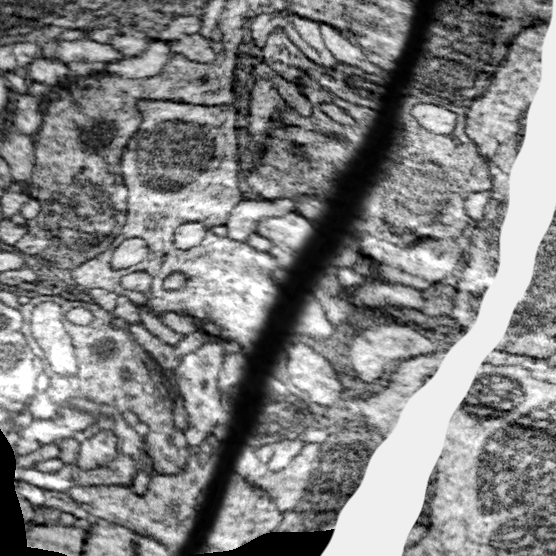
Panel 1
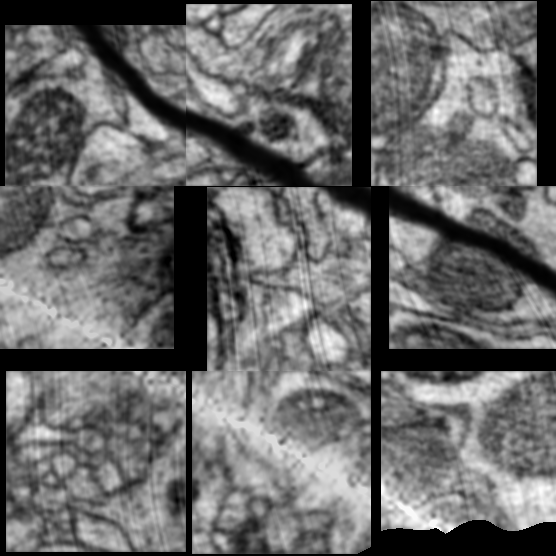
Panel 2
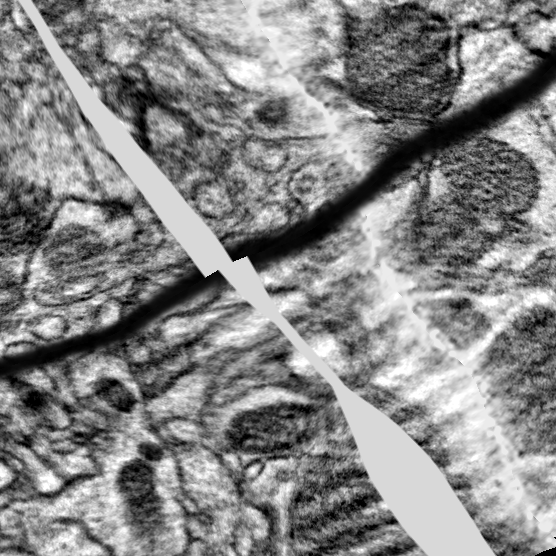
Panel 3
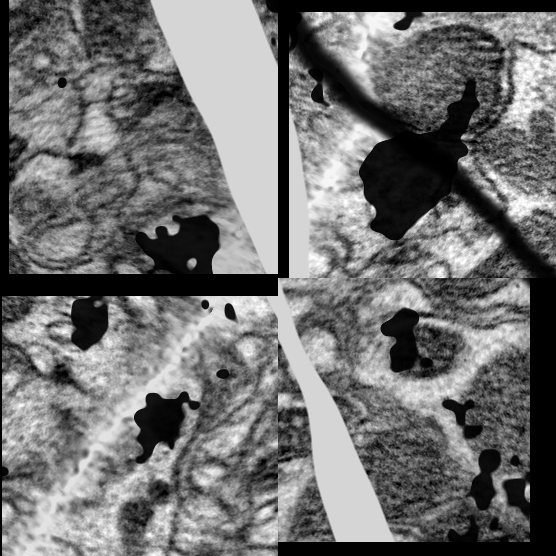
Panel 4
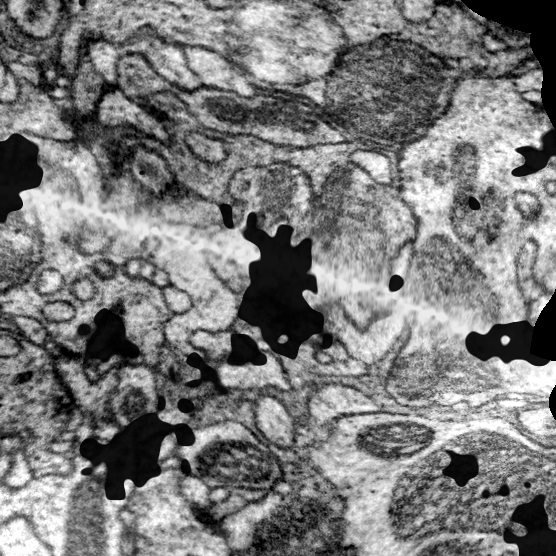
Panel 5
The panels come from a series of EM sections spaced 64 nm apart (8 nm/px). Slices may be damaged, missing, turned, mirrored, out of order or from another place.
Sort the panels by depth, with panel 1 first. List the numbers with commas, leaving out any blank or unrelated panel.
1, 5, 3, 4, 2

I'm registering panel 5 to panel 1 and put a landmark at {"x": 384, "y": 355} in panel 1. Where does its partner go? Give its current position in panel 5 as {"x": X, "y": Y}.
{"x": 335, "y": 416}

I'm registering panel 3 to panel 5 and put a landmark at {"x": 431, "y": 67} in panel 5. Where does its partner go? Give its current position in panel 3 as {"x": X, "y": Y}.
{"x": 432, "y": 30}

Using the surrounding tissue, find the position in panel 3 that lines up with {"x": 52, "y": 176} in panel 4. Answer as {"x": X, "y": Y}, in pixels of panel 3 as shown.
{"x": 90, "y": 222}

